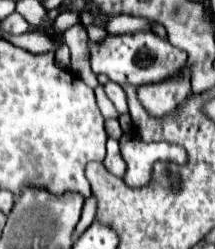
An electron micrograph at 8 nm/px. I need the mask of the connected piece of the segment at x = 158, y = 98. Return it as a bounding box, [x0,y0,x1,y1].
[138,69,190,117]

